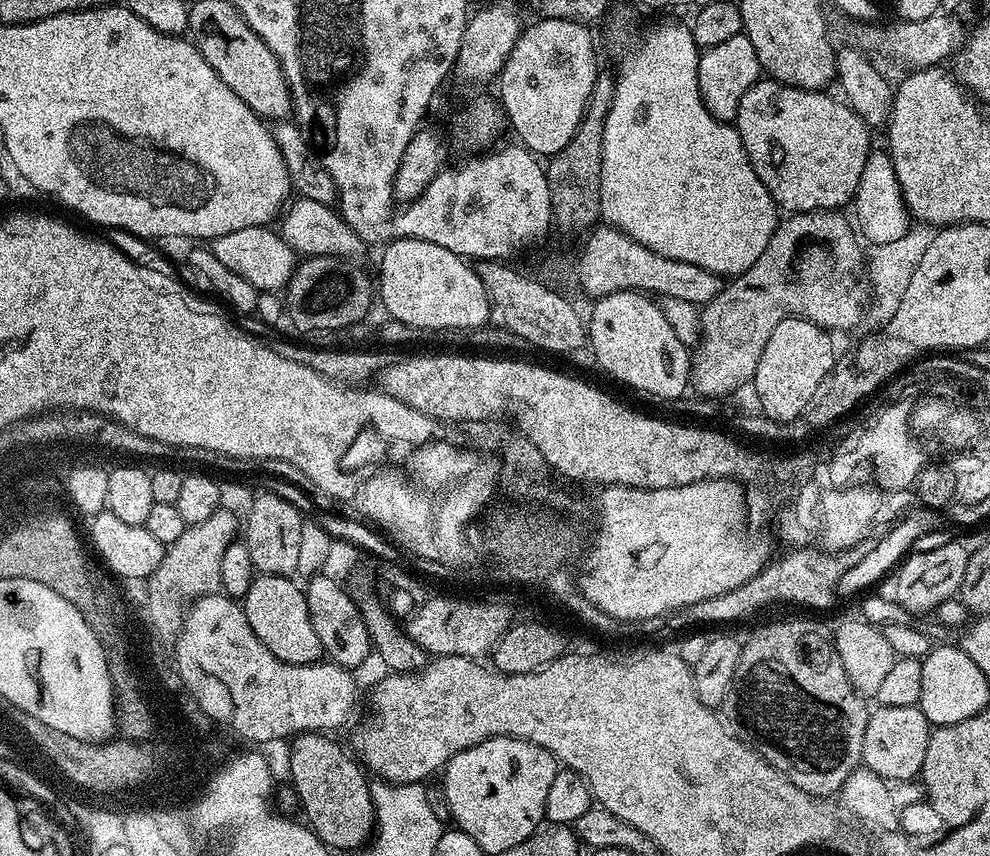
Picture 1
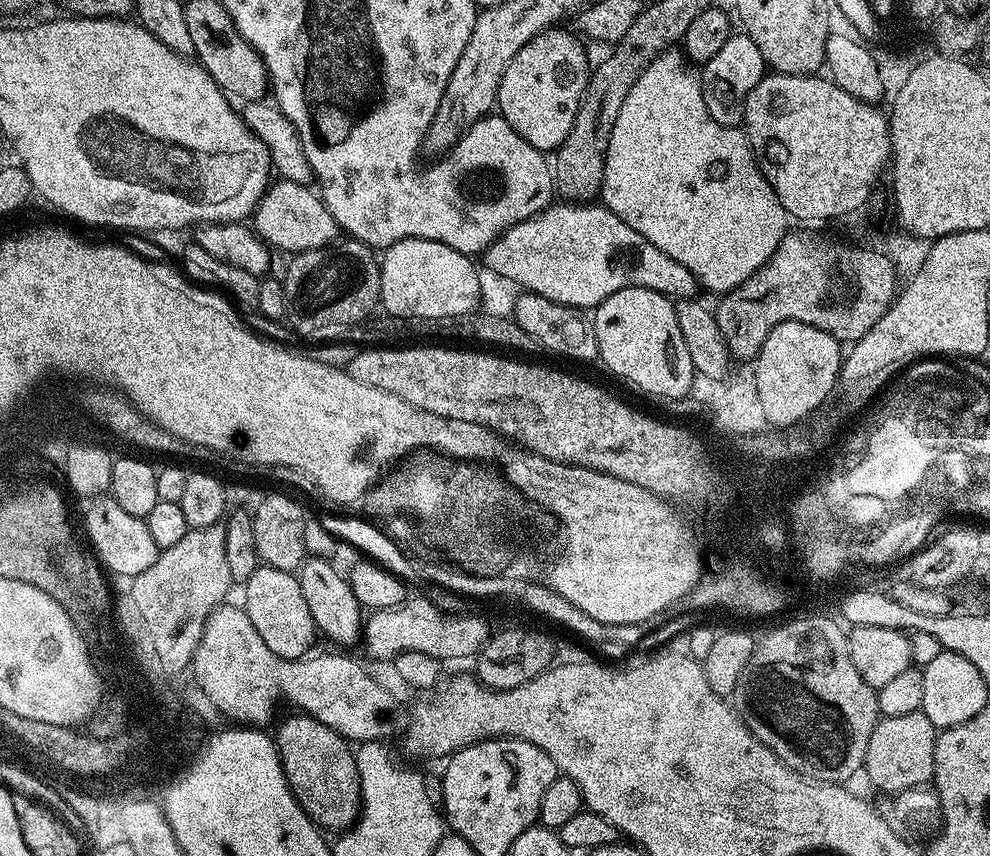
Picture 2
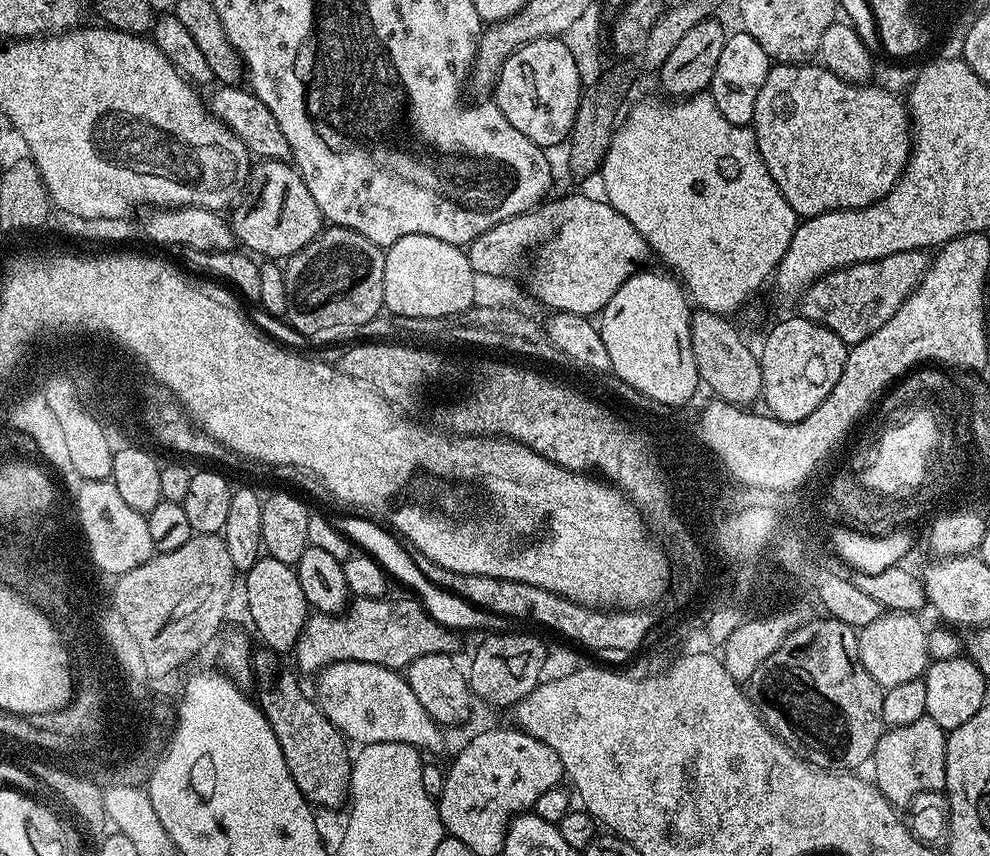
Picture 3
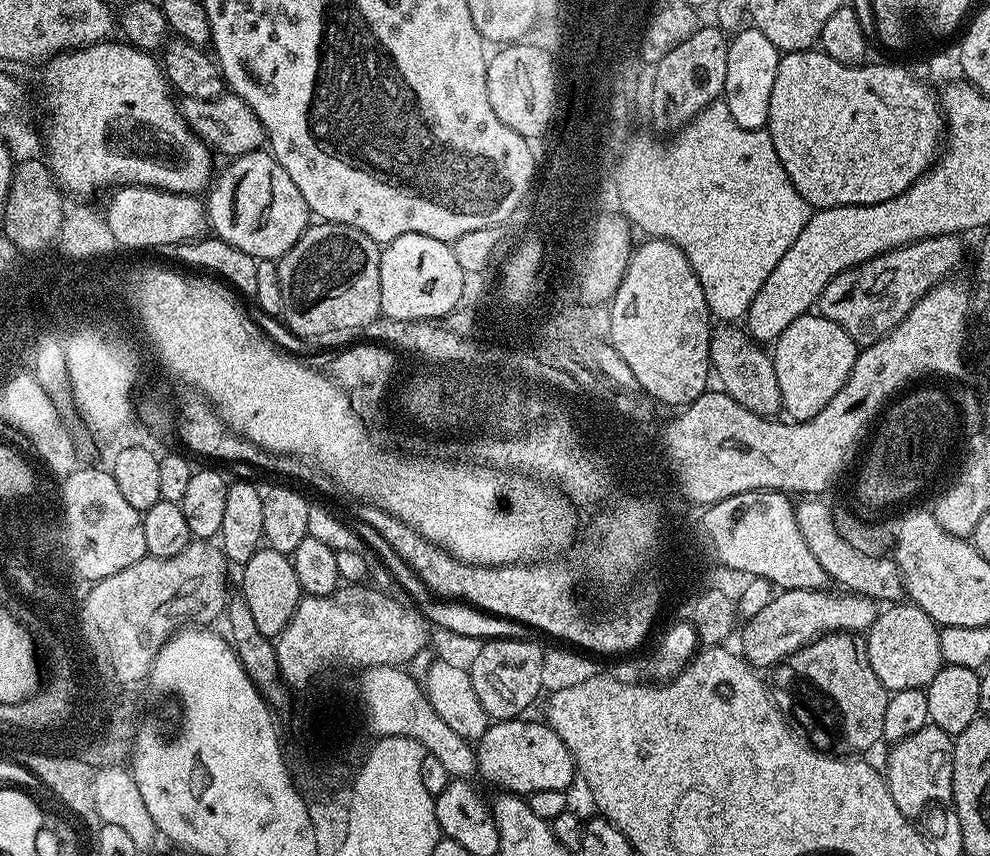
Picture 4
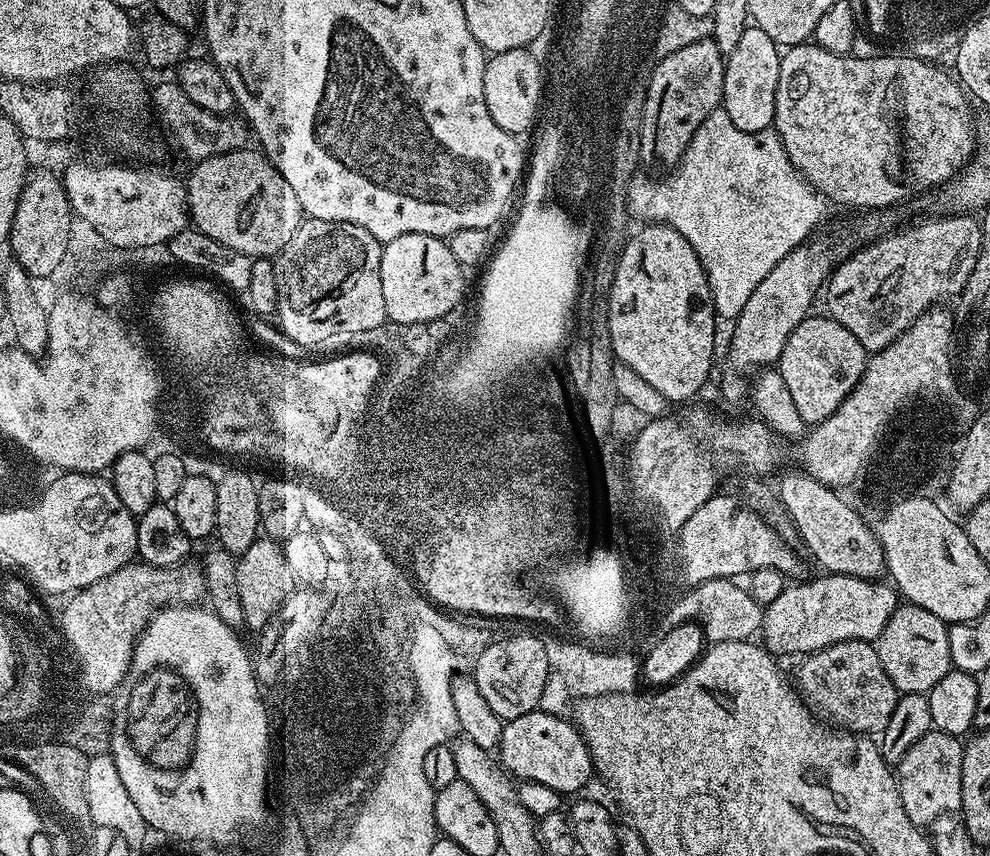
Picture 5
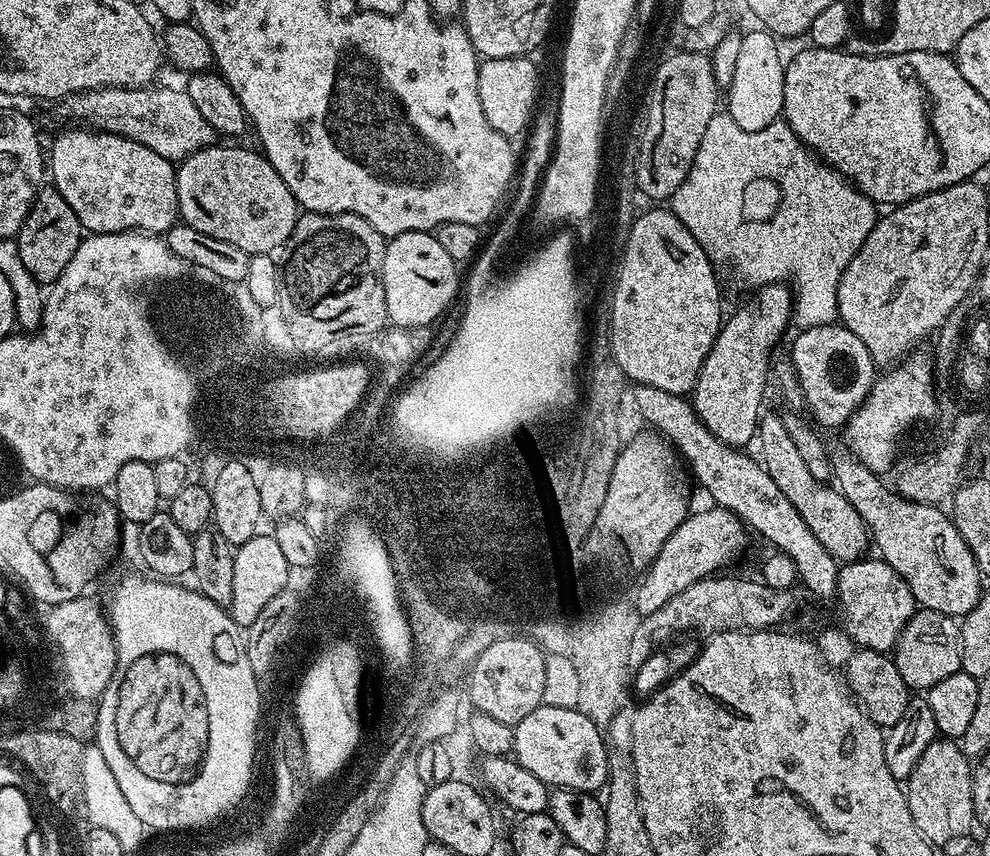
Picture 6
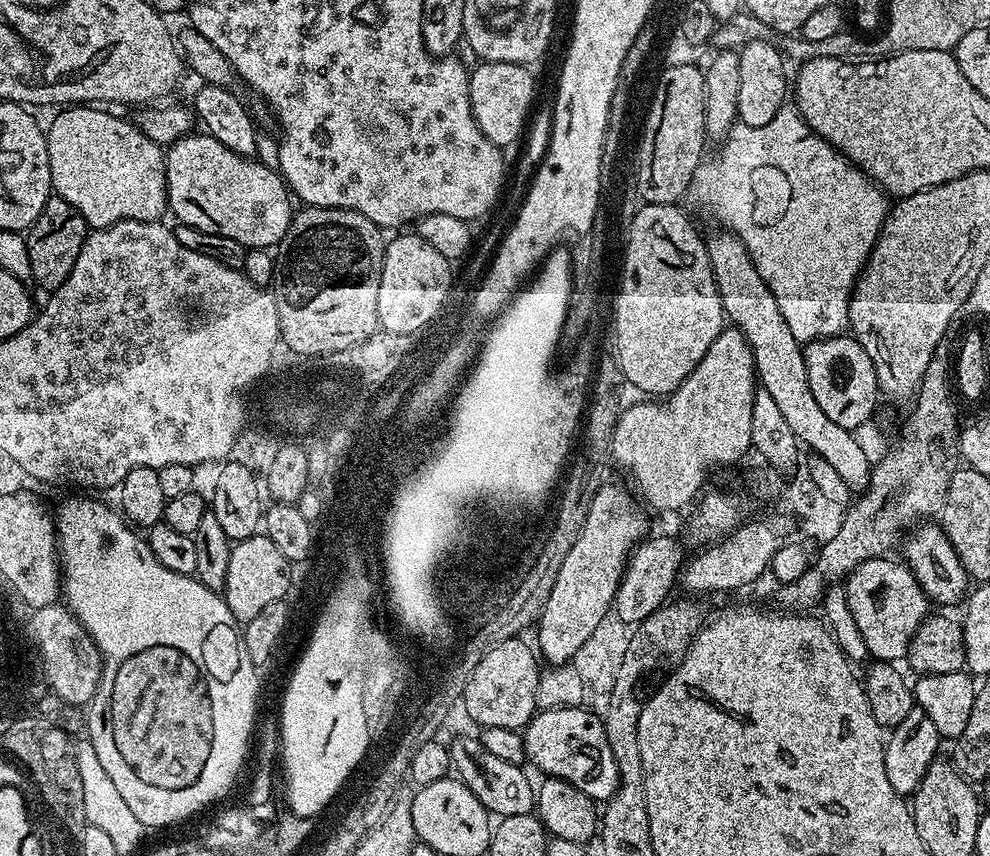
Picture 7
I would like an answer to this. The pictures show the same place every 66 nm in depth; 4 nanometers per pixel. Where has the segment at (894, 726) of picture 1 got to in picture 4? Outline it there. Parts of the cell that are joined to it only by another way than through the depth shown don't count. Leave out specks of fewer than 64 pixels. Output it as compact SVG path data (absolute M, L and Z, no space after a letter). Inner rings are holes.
M925 726L910 738L891 745L888 765L882 775L888 782L890 798L902 814L909 818L923 817L932 805L947 805L954 786L954 740L949 733L935 726ZM917 816L917 817L916 817Z

